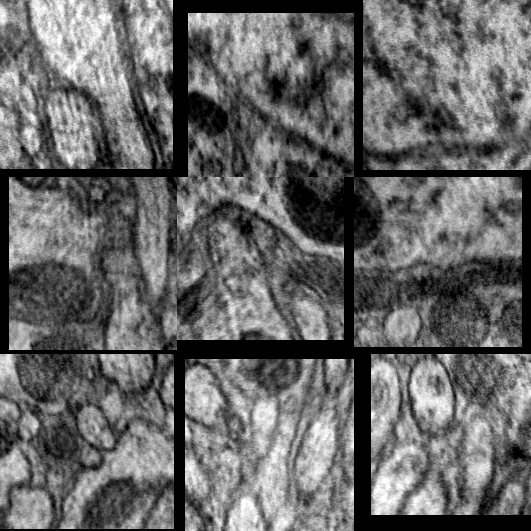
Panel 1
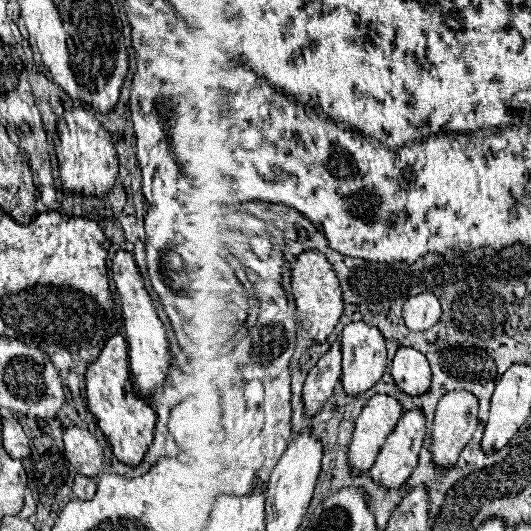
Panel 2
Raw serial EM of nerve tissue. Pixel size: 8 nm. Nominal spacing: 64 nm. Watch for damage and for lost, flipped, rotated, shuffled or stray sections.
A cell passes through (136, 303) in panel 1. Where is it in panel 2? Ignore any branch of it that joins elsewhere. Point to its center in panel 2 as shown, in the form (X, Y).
(129, 426)

